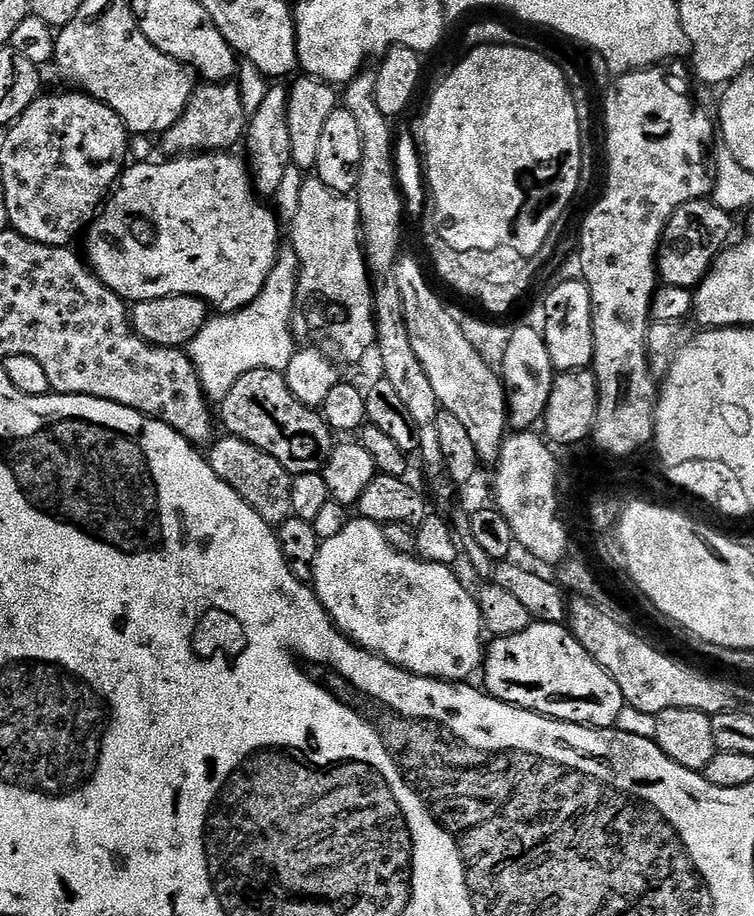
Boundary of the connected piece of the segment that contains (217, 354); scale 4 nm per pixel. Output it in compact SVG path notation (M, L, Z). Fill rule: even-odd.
M290 250L281 251L276 258L276 265L270 270L258 298L250 302L242 310L213 315L198 330L198 334L186 346L192 365L196 367L196 376L204 388L204 395L209 401L219 402L226 398L226 394L242 378L242 374L250 374L250 370L274 370L287 373L290 358L298 350L297 341L292 335L292 310L296 305L296 273L298 265L296 256Z

